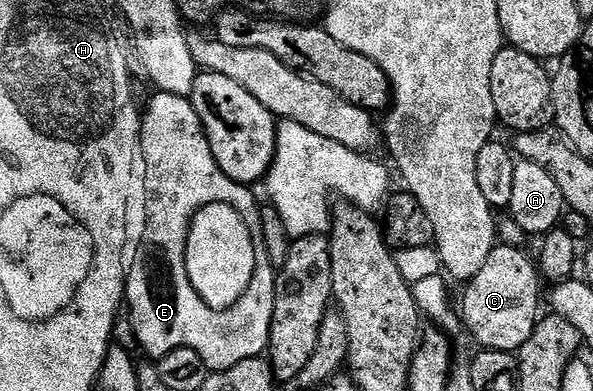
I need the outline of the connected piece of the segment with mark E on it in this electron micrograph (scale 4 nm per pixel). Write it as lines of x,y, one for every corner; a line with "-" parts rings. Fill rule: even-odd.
162,92
154,96
156,98
142,115
139,127
145,167
141,190
142,193
147,193
147,227
143,230
143,243
135,254
135,263
132,266
130,264
125,274
125,306
131,311
139,350
151,357
148,359
161,359
177,348
193,348
193,352
197,352
197,356
205,360
208,371
228,370
233,368
233,364
241,364
241,360
260,357
271,344
277,271
269,264
265,240
261,236
261,206
260,203
255,203
248,187
229,180
229,176
221,172
217,160
213,160
209,140
191,99
-
188,232
195,233
195,238
191,241
195,245
195,254
255,254
255,282
246,298
225,314
212,314
195,297
195,288
190,283
186,268

